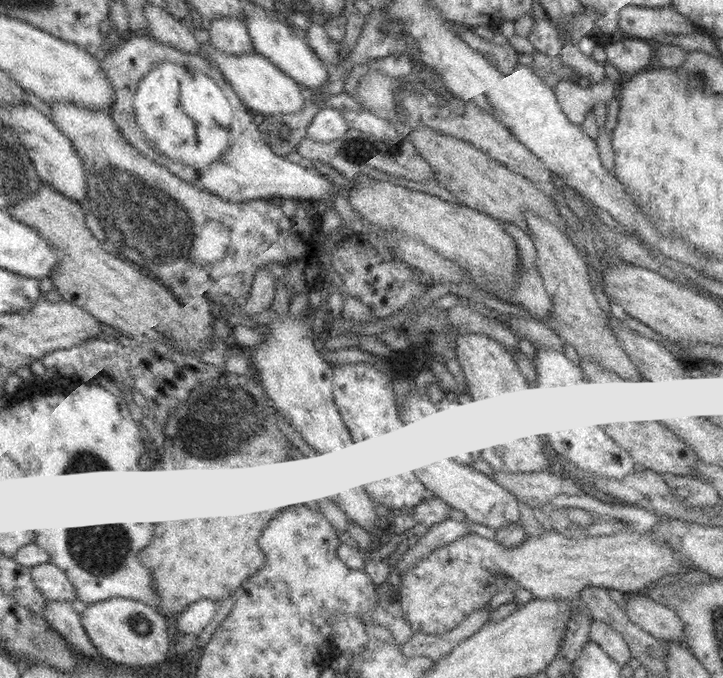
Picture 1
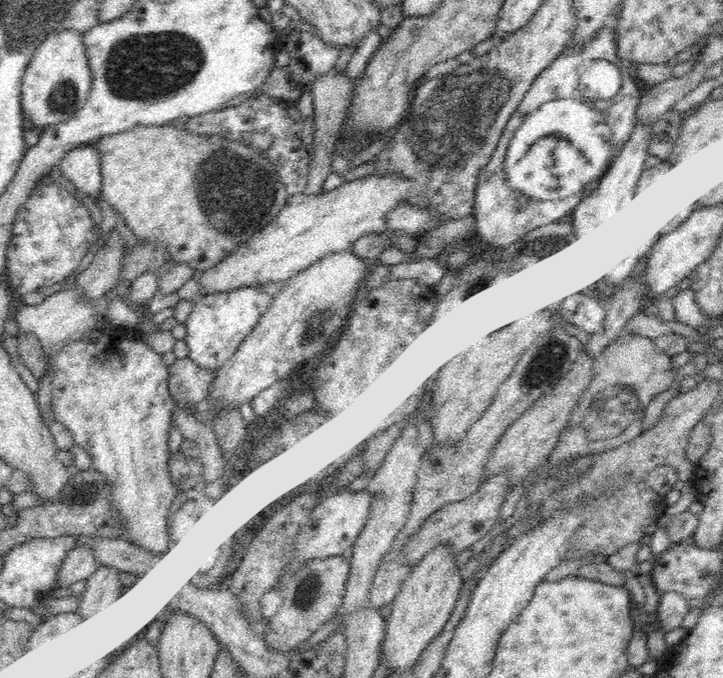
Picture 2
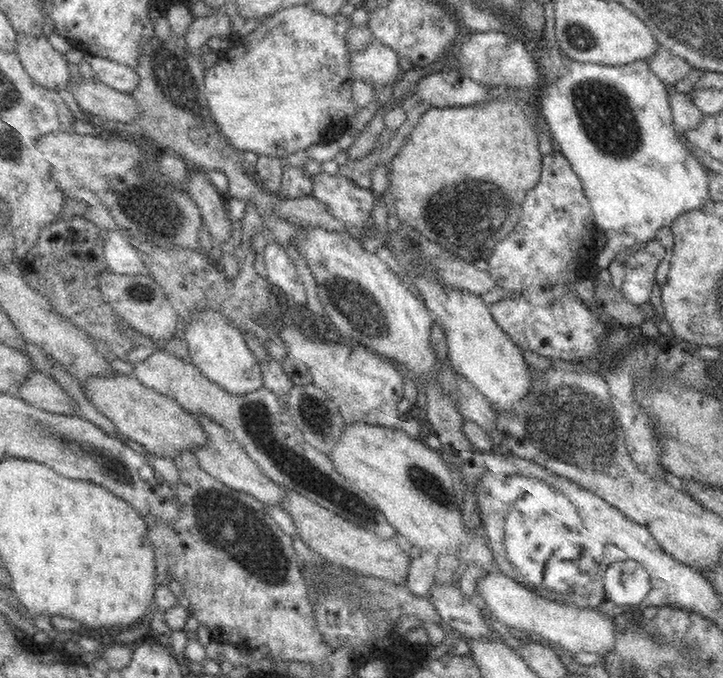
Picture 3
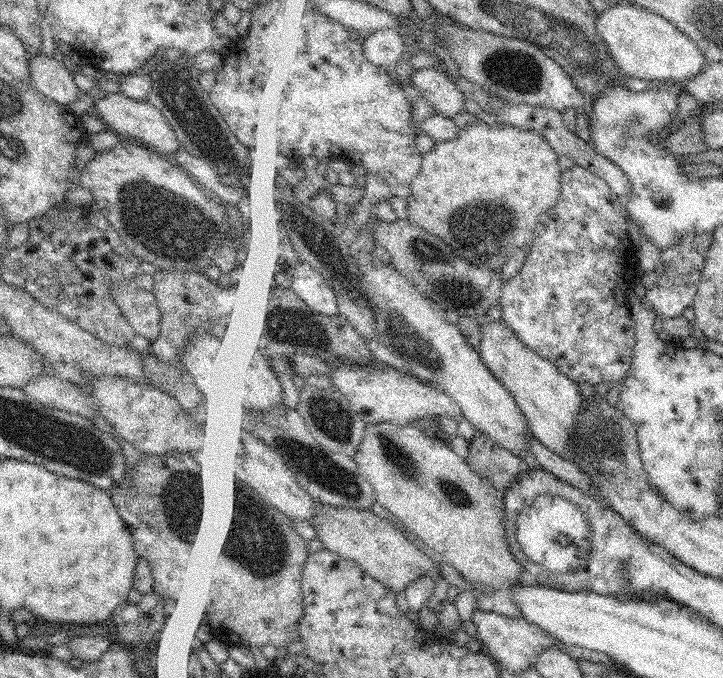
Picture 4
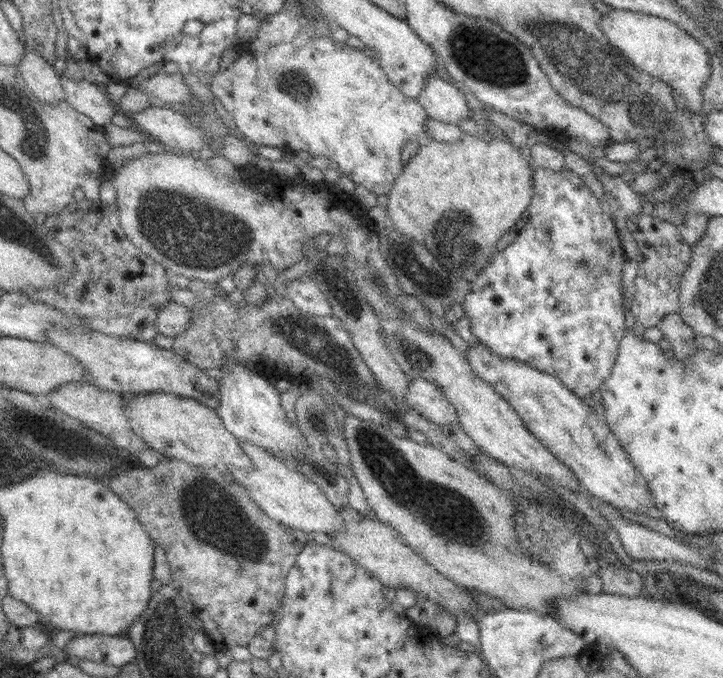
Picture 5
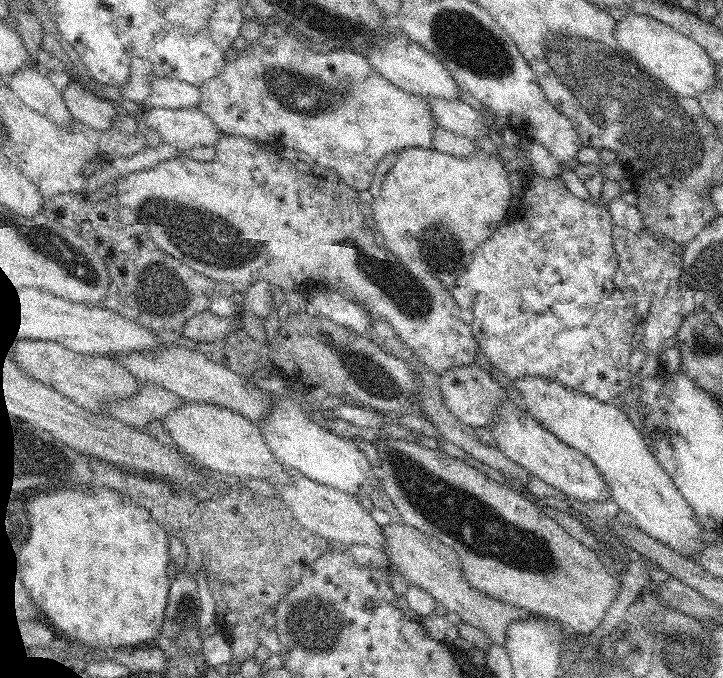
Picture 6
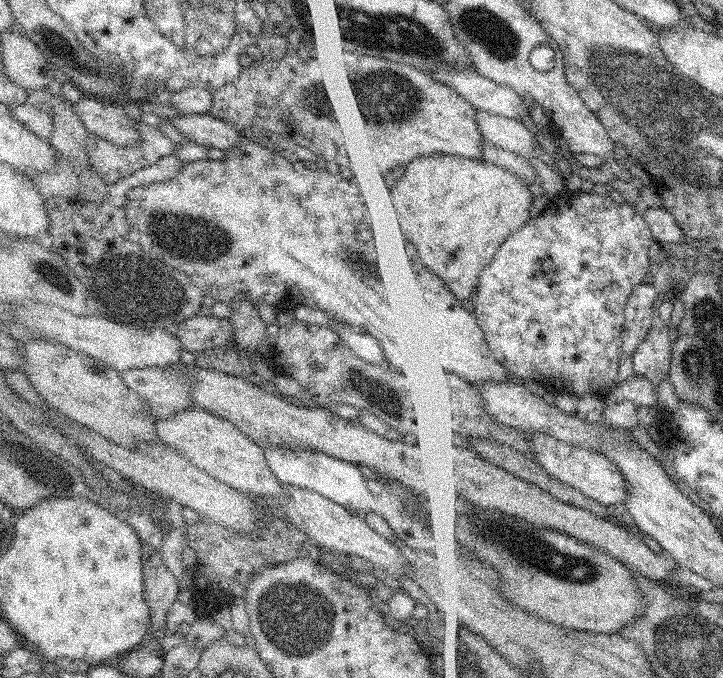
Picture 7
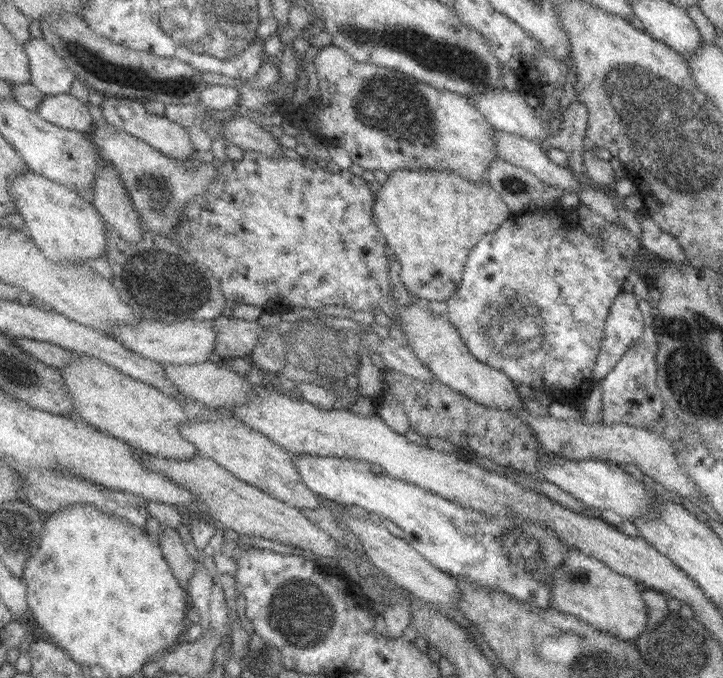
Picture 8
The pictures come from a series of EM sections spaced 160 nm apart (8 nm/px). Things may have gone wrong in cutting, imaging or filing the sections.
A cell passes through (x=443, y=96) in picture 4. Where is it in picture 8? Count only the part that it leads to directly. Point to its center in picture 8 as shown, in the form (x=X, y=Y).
(x=521, y=152)

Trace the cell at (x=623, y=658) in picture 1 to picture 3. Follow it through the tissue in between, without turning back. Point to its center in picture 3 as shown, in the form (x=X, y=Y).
(x=125, y=78)

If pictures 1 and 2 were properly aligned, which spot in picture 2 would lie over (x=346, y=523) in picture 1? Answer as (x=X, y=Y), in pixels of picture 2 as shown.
(x=174, y=301)

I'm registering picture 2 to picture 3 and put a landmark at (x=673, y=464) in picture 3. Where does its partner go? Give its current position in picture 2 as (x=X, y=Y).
(x=499, y=15)

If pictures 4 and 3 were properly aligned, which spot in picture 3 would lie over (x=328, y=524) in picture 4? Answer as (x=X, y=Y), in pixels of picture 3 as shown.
(x=325, y=530)

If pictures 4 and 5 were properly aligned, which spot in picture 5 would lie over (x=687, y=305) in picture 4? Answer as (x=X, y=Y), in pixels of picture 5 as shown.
(x=668, y=302)

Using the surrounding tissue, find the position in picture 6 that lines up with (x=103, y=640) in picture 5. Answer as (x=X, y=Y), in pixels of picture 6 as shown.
(x=117, y=641)

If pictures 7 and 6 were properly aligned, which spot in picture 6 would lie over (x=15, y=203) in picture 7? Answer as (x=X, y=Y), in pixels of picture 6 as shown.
(x=26, y=198)

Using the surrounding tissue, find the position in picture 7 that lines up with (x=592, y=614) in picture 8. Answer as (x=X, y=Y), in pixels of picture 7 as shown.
(x=603, y=612)

